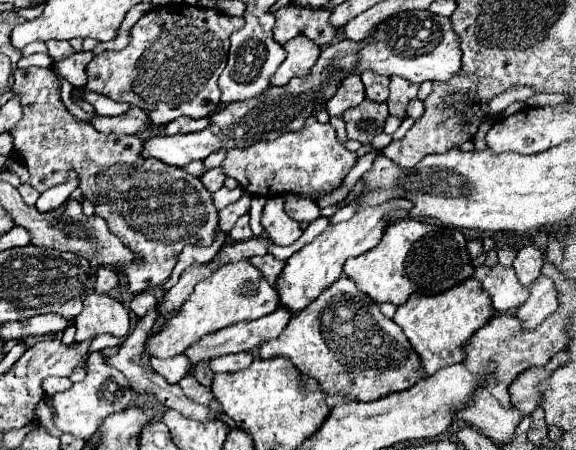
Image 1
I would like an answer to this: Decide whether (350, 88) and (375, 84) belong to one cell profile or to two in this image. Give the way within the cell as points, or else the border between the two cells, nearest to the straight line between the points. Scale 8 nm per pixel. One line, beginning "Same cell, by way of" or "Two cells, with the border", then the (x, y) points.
Two cells, with the border (360, 75), (360, 78), (364, 83), (365, 98)

